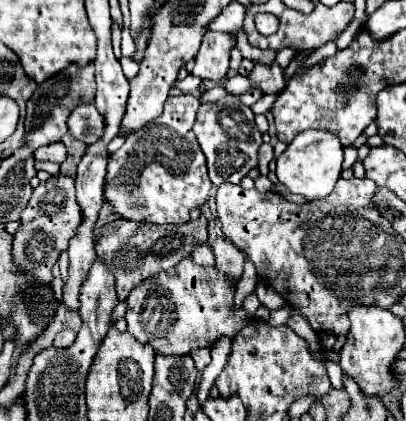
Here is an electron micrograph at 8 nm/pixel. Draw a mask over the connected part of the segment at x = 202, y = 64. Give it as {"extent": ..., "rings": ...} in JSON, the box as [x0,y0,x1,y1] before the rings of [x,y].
{"extent":[193,32,235,84],"rings":[[[207,32],[199,48],[199,54],[195,56],[193,74],[217,84],[223,82],[229,72],[229,54],[235,46],[235,36],[223,32]]]}

